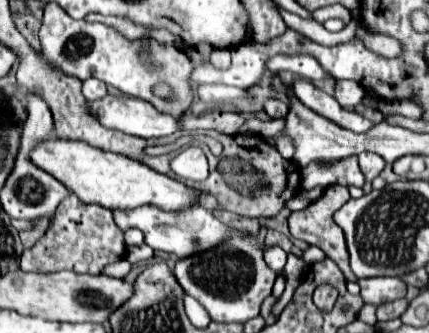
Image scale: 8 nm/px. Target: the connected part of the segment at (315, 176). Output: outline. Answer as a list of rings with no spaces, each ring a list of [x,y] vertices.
[[[357,156],[333,162],[333,164],[309,164],[301,168],[301,186],[305,190],[311,190],[315,186],[331,186],[331,184],[343,184],[343,186],[361,186],[365,184],[365,176],[361,174],[361,168],[357,164]]]

